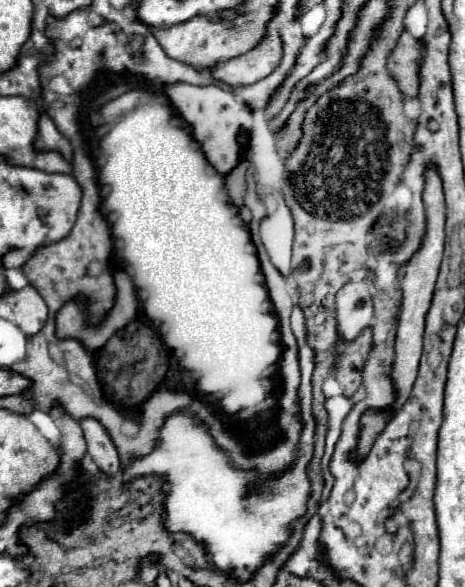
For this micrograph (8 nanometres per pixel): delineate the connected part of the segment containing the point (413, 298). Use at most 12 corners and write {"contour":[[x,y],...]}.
{"contour":[[425,172],[427,234],[399,270],[393,384],[399,410],[417,376],[445,242],[441,178]]}

